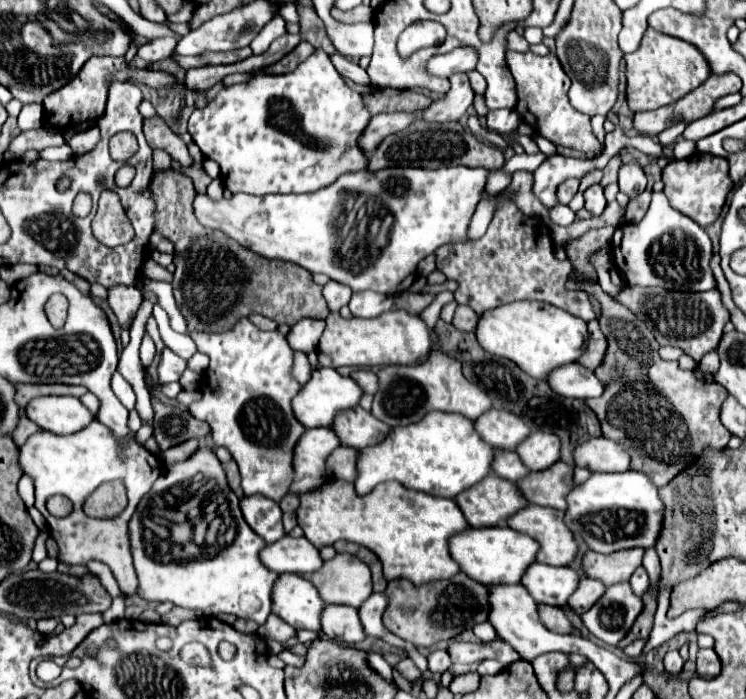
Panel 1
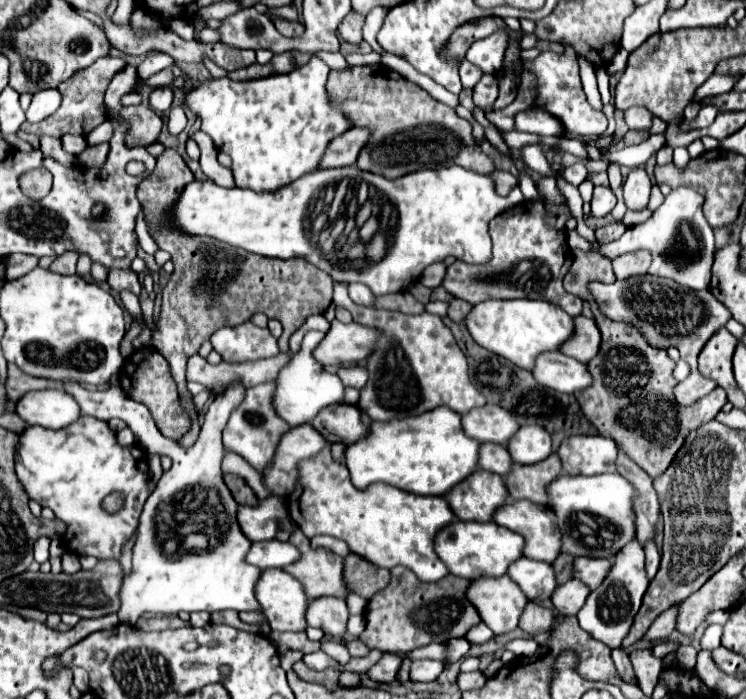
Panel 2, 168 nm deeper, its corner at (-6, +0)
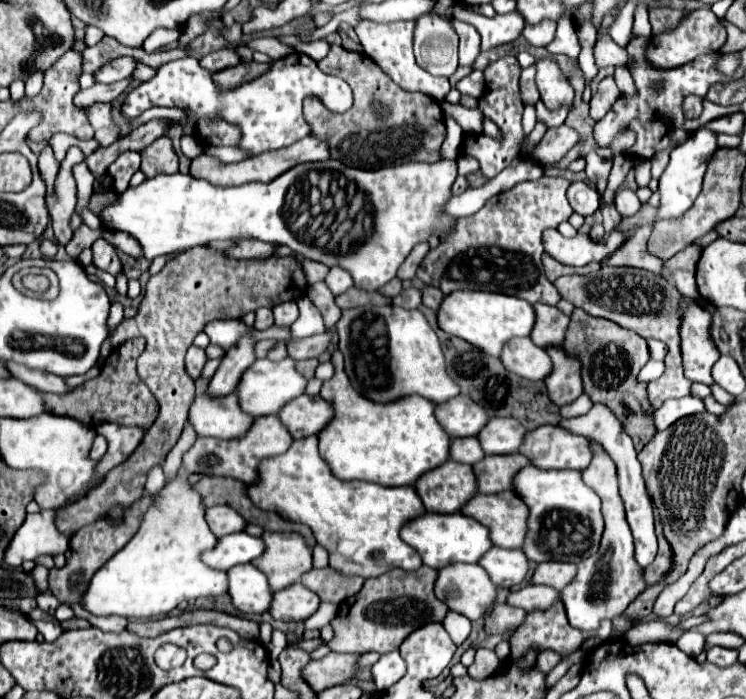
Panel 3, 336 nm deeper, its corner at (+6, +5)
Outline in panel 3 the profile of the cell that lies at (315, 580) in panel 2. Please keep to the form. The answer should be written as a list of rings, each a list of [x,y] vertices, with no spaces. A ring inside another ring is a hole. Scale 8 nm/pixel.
[[[270,533],[262,535],[266,551],[252,563],[268,575],[272,591],[294,585],[300,577],[312,569],[312,549],[306,545],[300,533]]]

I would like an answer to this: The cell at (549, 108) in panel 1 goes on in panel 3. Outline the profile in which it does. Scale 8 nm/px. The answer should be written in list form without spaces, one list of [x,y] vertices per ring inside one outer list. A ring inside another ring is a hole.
[[[540,59],[536,65],[536,85],[540,91],[540,99],[548,109],[560,109],[566,105],[572,109],[574,89],[566,75],[560,71],[554,59]]]

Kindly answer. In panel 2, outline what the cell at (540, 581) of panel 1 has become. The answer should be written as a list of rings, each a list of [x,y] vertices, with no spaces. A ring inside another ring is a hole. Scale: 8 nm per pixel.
[[[520,558],[516,560],[516,564],[512,564],[512,570],[508,570],[508,576],[520,586],[520,590],[530,600],[548,600],[556,588],[554,568],[546,562]]]

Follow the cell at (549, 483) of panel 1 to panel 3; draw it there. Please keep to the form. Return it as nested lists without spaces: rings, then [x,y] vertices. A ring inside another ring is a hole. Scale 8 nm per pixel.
[[[522,453],[486,455],[486,459],[474,465],[478,479],[478,493],[514,491],[514,475],[528,465],[532,465],[532,461]]]

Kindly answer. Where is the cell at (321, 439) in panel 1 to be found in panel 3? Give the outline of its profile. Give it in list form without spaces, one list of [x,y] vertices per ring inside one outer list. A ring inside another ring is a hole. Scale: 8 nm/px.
[[[266,415],[256,419],[256,423],[252,425],[252,431],[248,431],[248,435],[244,435],[244,439],[212,439],[212,437],[198,437],[196,443],[184,453],[182,463],[188,463],[188,471],[196,471],[202,475],[224,475],[224,477],[234,477],[246,485],[254,485],[260,477],[258,473],[258,465],[262,459],[280,455],[284,451],[290,449],[294,437],[290,435],[288,427],[280,421],[278,415]]]

